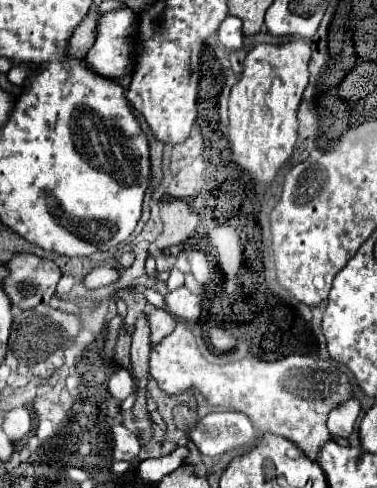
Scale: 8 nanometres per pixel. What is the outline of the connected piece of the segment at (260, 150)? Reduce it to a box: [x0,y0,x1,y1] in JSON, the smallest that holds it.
[230,40,312,190]

